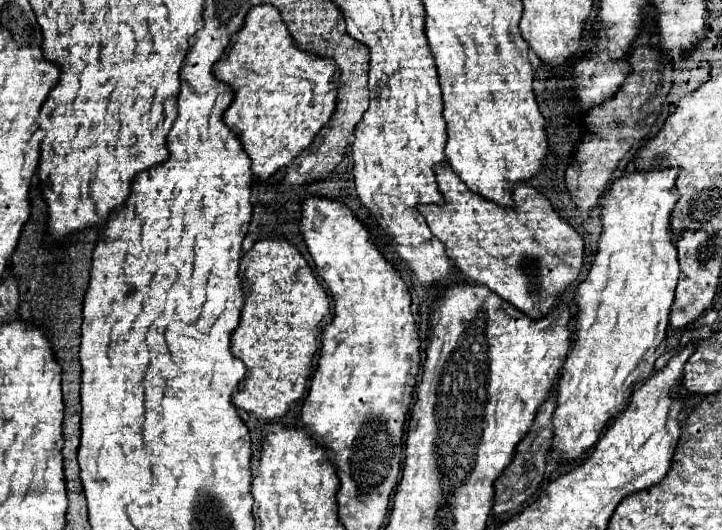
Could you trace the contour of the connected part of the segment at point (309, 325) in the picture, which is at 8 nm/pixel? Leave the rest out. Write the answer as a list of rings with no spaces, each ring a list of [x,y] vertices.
[[[284,238],[258,240],[244,256],[246,302],[240,314],[240,324],[232,332],[232,354],[240,358],[248,372],[242,390],[232,396],[232,404],[240,410],[252,412],[262,420],[274,420],[288,412],[290,404],[300,400],[306,390],[306,380],[312,372],[312,358],[318,350],[318,328],[330,318],[330,300],[320,282],[316,282],[312,268],[302,258],[296,246]]]

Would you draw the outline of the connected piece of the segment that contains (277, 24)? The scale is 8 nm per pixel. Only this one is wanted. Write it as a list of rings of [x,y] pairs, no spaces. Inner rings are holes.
[[[270,4],[254,6],[248,12],[242,30],[230,38],[230,46],[226,48],[224,58],[214,64],[214,76],[230,84],[236,92],[234,102],[224,112],[224,122],[238,134],[246,154],[252,160],[252,172],[262,180],[284,168],[292,158],[296,158],[312,144],[314,136],[330,120],[336,108],[336,90],[340,82],[340,70],[336,70],[336,62],[300,50],[282,22],[280,12]]]

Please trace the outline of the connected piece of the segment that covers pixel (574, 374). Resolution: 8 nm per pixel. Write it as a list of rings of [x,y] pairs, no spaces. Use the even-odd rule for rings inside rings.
[[[668,168],[668,170],[652,170],[652,172],[630,172],[624,174],[622,178],[618,178],[610,190],[604,194],[602,198],[602,236],[598,240],[598,252],[594,258],[594,264],[588,272],[588,278],[578,286],[576,290],[576,342],[572,344],[572,350],[564,362],[564,368],[560,372],[560,380],[558,380],[558,408],[554,412],[554,442],[552,442],[552,450],[556,456],[560,456],[562,460],[574,460],[578,458],[582,452],[586,452],[588,448],[592,448],[602,430],[606,428],[608,420],[614,418],[616,414],[620,414],[624,410],[624,406],[628,404],[632,390],[638,382],[646,380],[652,370],[654,370],[654,362],[658,360],[658,356],[664,352],[664,338],[666,338],[666,328],[668,328],[668,316],[670,316],[670,306],[674,300],[674,288],[680,276],[680,268],[678,268],[678,258],[676,258],[676,246],[672,244],[672,234],[670,234],[670,212],[674,208],[674,204],[678,202],[678,190],[674,186],[674,180],[678,176],[678,168]]]

